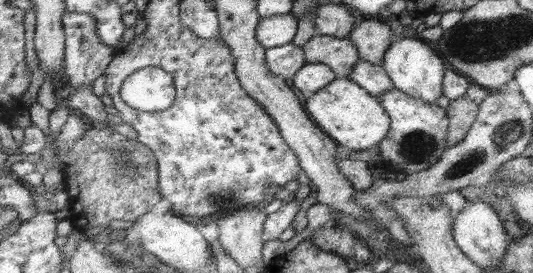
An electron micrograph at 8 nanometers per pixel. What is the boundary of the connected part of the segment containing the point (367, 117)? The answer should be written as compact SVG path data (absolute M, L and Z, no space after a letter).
M348 76L338 77L319 92L307 94L306 109L319 127L351 153L376 148L390 131L392 120L379 97L367 92Z

